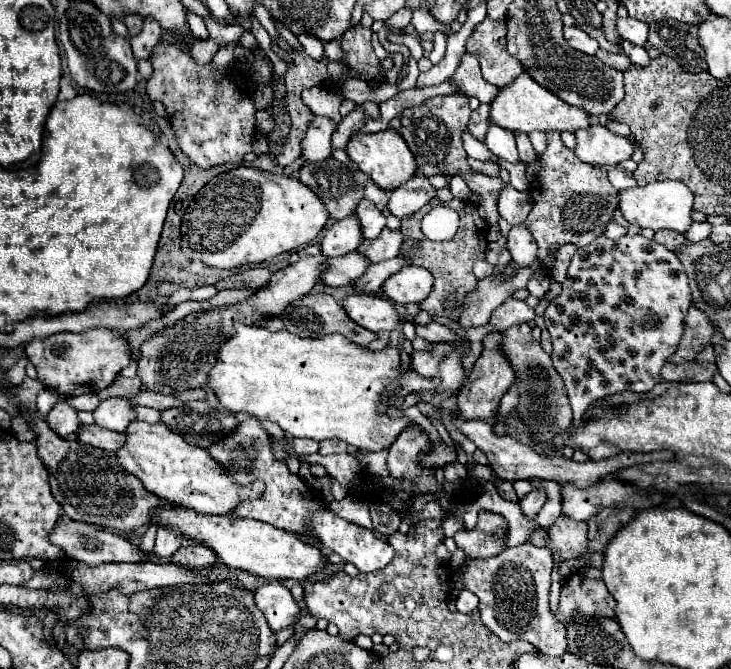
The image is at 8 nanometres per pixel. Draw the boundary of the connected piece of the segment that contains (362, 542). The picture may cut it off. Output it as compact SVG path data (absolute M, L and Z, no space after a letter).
M242 417L242 427L238 427L238 431L234 431L234 435L220 439L212 447L208 447L208 453L228 469L230 477L236 483L246 485L256 479L266 483L266 493L256 501L240 503L240 507L234 511L234 515L246 517L246 519L258 519L258 521L270 523L278 529L292 531L292 533L304 533L304 531L312 529L316 539L326 549L338 553L342 557L342 561L354 563L362 573L384 569L394 559L392 545L388 541L378 539L372 531L358 527L354 523L348 523L348 521L336 517L332 511L328 511L324 507L324 503L320 503L320 499L310 491L310 487L298 475L292 475L284 463L274 459L272 443L270 443L270 439L266 439L266 435L268 435L268 431L264 431L254 417Z

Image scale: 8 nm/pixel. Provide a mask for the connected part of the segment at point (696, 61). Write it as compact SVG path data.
M662 19L648 25L648 45L660 49L660 53L672 57L682 69L690 73L706 71L704 51L698 43L698 27L680 23L676 19Z

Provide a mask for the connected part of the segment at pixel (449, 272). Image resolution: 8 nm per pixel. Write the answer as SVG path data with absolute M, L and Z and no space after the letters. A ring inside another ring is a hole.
M452 199L448 203L440 203L446 205L454 211L458 211L460 215L460 225L458 225L458 233L454 235L454 239L450 241L442 241L442 243L434 243L428 241L428 249L402 249L400 257L404 257L408 261L408 265L418 265L428 269L434 275L434 287L428 295L428 299L424 299L420 303L420 309L428 311L430 315L438 315L438 317L448 317L448 319L458 321L462 311L461 305L468 293L472 293L478 285L478 279L472 273L472 267L478 259L486 257L486 247L488 247L488 225L478 217L476 205L468 199ZM450 293L456 293L457 306L456 309L446 309L442 303L446 301L446 297Z

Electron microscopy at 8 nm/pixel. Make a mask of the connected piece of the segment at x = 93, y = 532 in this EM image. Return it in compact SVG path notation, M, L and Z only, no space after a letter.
M60 517L58 525L50 533L50 541L54 545L62 547L70 559L84 561L90 567L96 567L100 563L146 563L148 561L148 555L144 555L144 551L138 545L120 537L118 533L106 531L106 529L96 529L94 525L78 523L78 521L72 521L68 517Z

